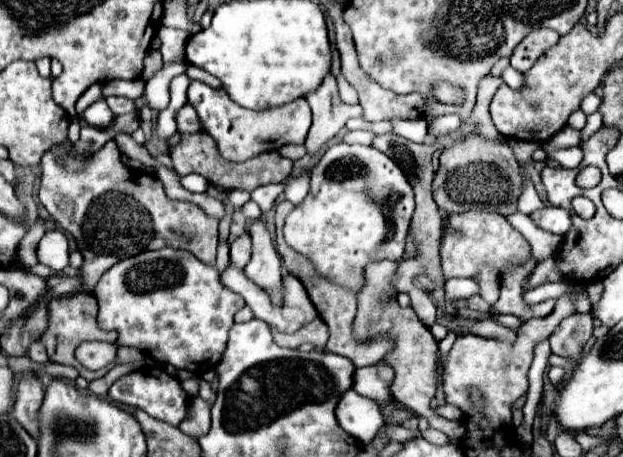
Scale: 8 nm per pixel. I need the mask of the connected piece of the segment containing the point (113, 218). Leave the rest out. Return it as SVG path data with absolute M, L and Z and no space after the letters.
M67 139L60 146L49 149L41 161L39 201L51 219L75 237L85 257L85 265L81 267L81 277L85 279L83 291L91 293L105 271L141 251L173 247L193 253L203 263L215 263L219 221L189 201L169 199L157 177L121 165L115 141L105 143L91 155L81 173L67 173L61 161L69 155L71 142Z

